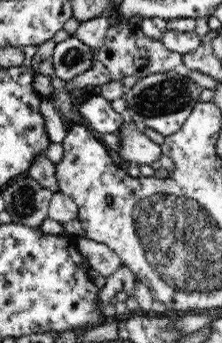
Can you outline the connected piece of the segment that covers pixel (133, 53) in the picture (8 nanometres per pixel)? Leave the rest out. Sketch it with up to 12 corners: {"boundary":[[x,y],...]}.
{"boundary":[[139,19],[107,31],[75,93],[125,76],[174,71],[183,55],[145,36]]}

